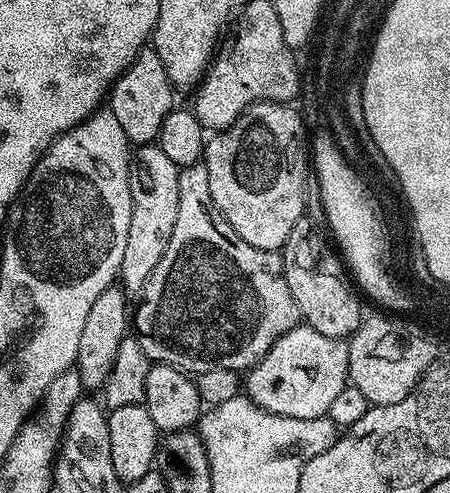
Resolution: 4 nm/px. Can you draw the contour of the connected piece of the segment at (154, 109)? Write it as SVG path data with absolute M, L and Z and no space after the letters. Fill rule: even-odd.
M145 45L136 52L131 65L116 78L106 96L106 107L114 113L118 125L122 125L122 133L126 133L129 144L156 143L160 138L162 121L166 121L168 114L174 110L172 94L174 88L166 77L162 57L158 57L155 47Z

